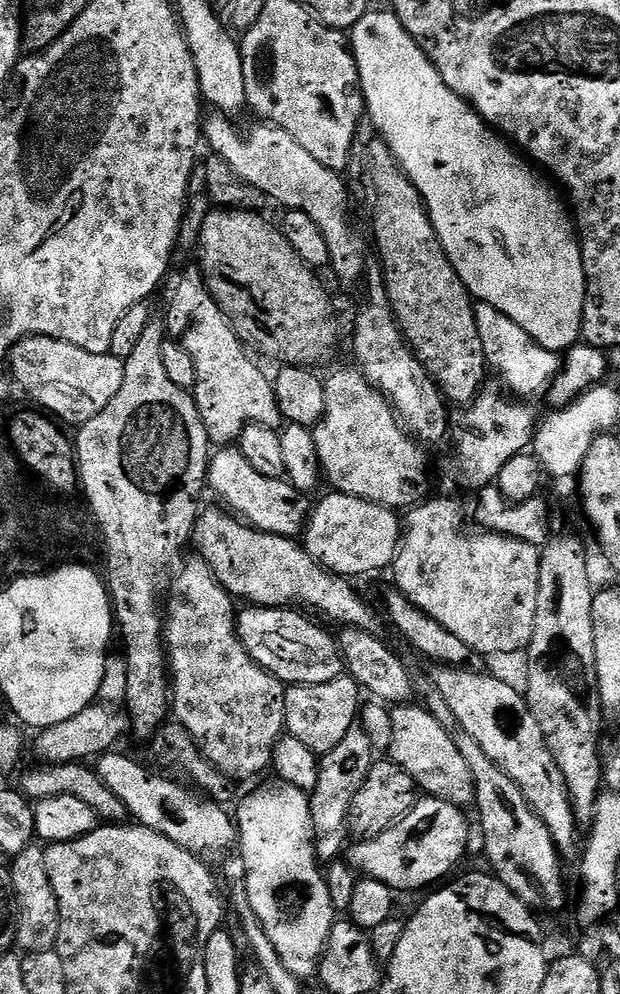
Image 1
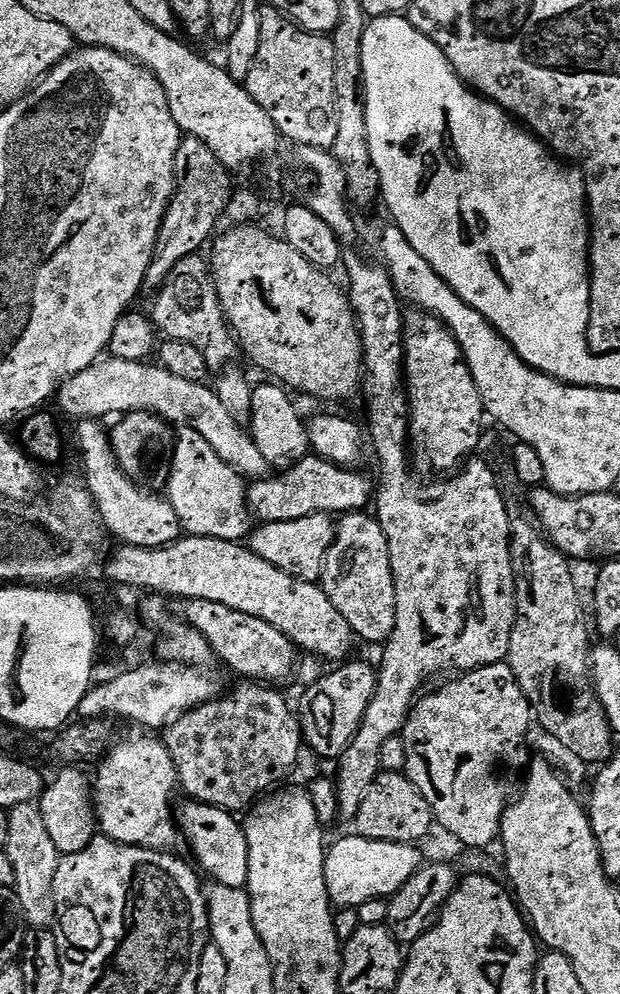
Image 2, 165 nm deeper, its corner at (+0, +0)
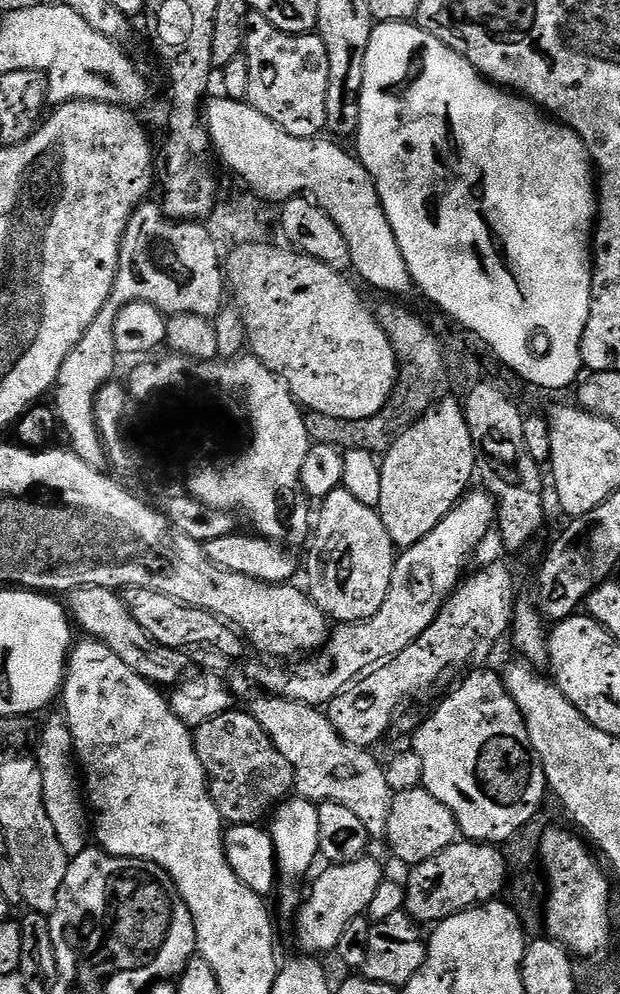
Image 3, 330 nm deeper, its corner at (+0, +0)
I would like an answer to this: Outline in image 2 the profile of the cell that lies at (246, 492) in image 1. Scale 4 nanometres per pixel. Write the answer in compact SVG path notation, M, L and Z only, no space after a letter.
M193 428L175 433L172 458L166 481L166 499L174 506L176 521L189 536L244 542L254 531L254 517L248 509L248 484L210 447L210 442Z

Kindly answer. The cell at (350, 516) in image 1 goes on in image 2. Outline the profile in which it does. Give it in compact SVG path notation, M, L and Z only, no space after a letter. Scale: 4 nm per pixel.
M326 512L306 514L306 518L294 518L294 522L261 523L250 537L252 552L270 562L278 570L285 571L294 579L315 584L323 574L324 559L336 536L336 524Z

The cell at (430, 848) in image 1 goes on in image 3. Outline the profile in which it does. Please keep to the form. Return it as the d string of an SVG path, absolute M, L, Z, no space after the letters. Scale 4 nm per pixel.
M371 858L355 860L349 864L333 864L325 867L325 872L312 884L312 893L306 896L298 909L296 920L296 940L305 948L305 953L335 953L352 919L367 913L370 901L378 886L386 878L380 864Z

